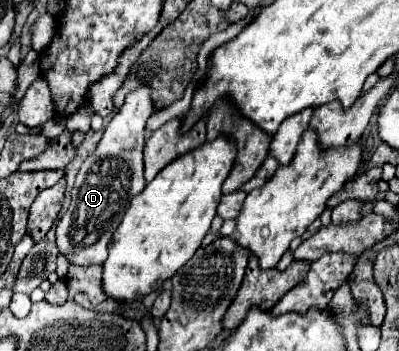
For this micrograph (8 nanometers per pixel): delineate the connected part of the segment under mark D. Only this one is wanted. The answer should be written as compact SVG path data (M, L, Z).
M139 87L129 93L117 115L105 127L97 149L83 161L71 189L71 205L57 223L57 247L71 265L101 265L107 259L107 245L113 237L113 229L119 227L131 199L145 189L143 133L153 111L149 87Z

